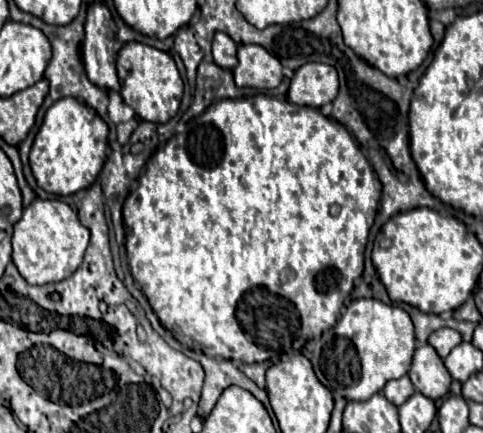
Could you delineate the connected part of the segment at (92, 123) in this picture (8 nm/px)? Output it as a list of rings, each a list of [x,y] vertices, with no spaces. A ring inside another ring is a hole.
[[[59,98],[45,114],[41,130],[35,136],[29,164],[37,184],[51,194],[69,196],[89,188],[105,162],[107,150],[107,124],[93,108],[73,98]]]

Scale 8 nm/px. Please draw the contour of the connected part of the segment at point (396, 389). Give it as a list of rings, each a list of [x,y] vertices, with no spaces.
[[[401,376],[401,378],[395,378],[395,380],[389,380],[383,388],[383,394],[387,400],[391,400],[395,406],[401,406],[411,394],[415,392],[409,376]]]

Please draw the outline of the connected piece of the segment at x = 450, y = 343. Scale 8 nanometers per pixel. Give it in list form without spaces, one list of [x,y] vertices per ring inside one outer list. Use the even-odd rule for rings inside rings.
[[[439,328],[437,332],[433,332],[431,336],[429,336],[429,344],[437,350],[437,354],[441,356],[441,358],[445,358],[457,344],[461,344],[463,342],[463,338],[461,338],[461,334],[457,332],[457,330],[453,330],[453,328]]]

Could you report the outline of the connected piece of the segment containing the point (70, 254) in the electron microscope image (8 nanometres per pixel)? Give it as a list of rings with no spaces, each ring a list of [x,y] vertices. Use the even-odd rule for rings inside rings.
[[[35,198],[19,222],[13,224],[13,262],[29,284],[49,284],[69,278],[81,264],[89,244],[89,230],[79,222],[69,204],[61,200]]]

